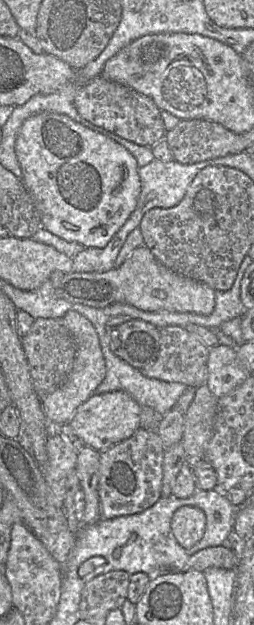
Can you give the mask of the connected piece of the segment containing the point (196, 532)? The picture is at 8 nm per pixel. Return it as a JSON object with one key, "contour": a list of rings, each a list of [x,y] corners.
{"contour":[[[181,506],[172,516],[171,529],[178,543],[184,548],[190,548],[205,532],[205,513],[195,506]]]}

